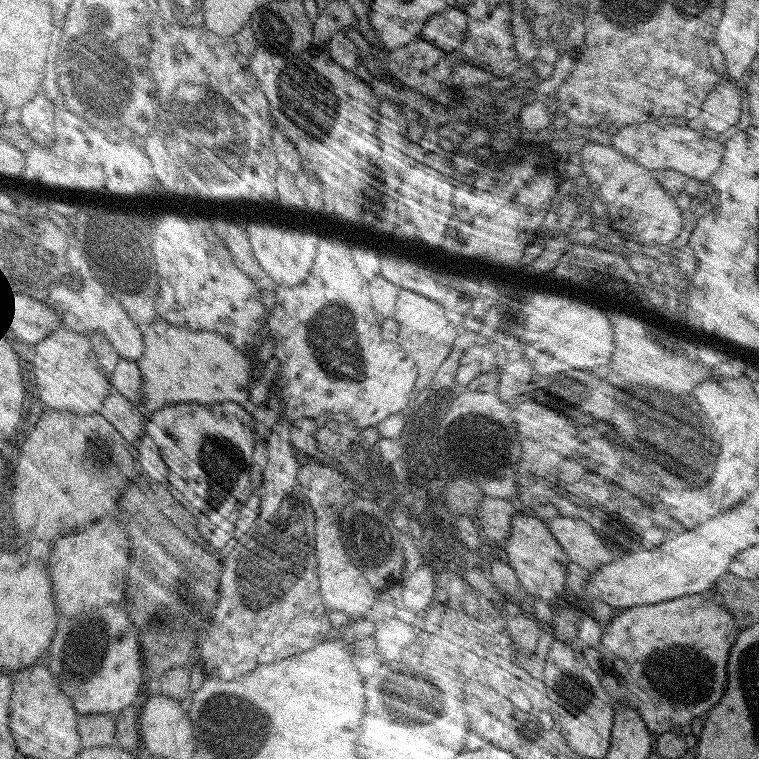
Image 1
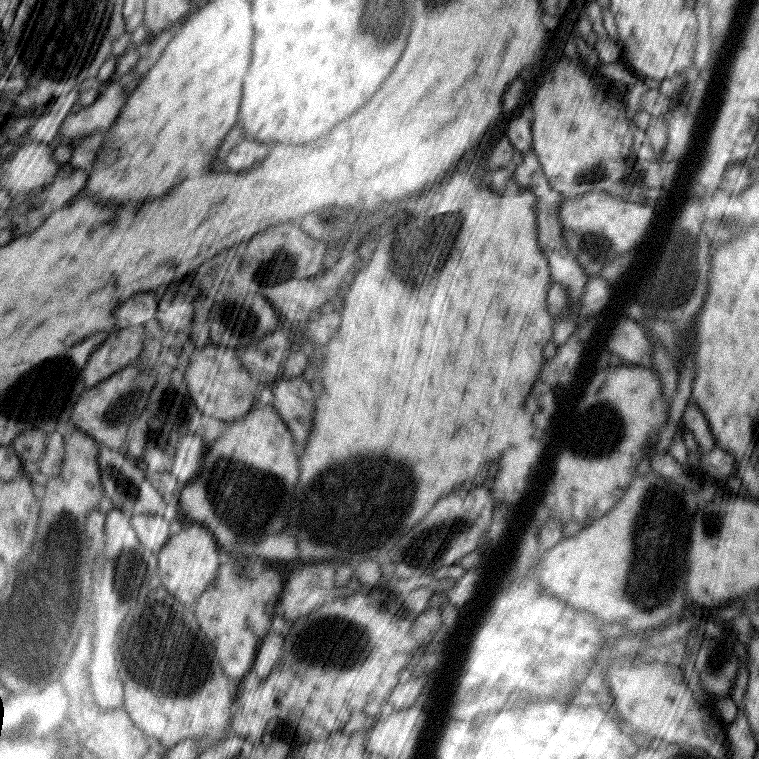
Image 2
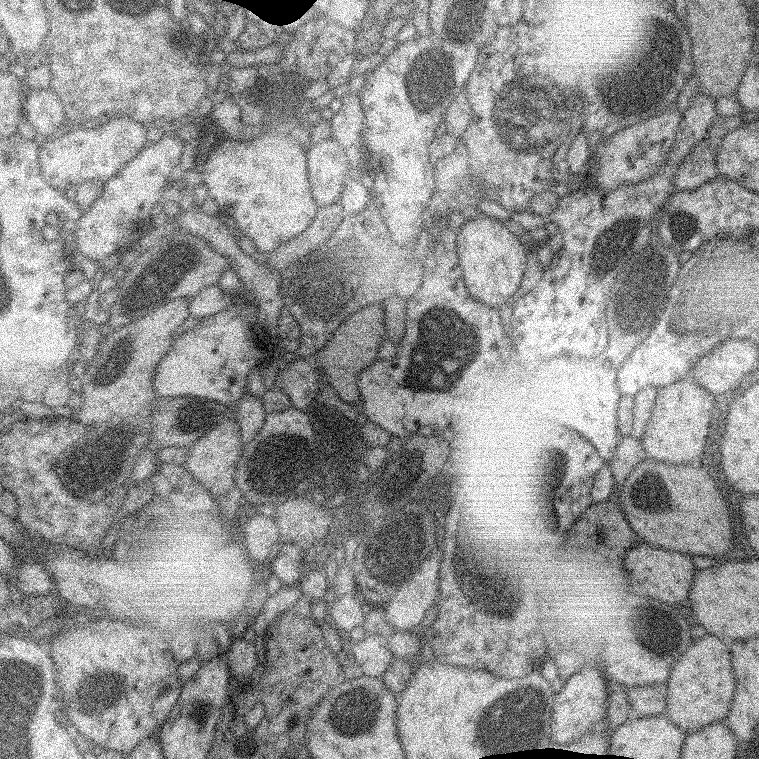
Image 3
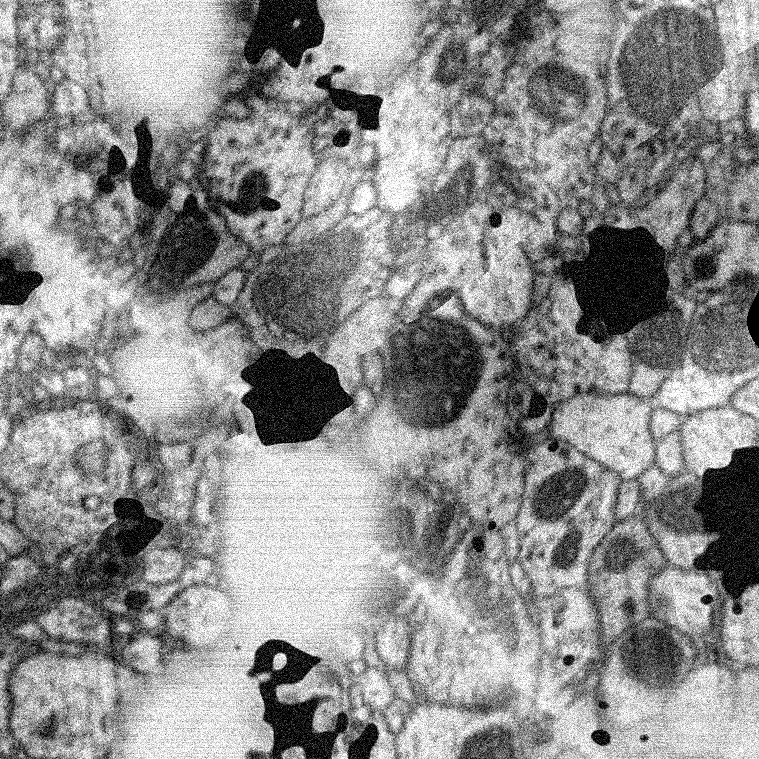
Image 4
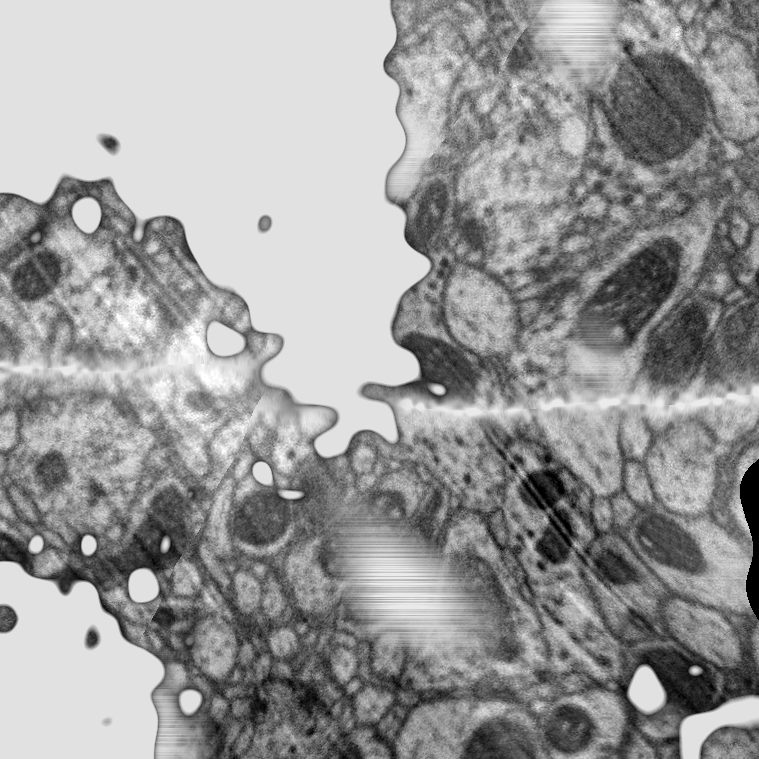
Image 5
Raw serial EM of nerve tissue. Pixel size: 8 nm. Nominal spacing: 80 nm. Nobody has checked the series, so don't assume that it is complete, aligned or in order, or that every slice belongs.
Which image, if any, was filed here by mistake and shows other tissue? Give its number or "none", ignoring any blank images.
2

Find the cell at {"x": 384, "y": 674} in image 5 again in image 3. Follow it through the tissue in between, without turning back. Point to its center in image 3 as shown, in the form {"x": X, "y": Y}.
{"x": 406, "y": 608}

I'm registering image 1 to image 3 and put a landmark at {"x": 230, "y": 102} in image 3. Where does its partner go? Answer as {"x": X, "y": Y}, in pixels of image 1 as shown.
{"x": 527, "y": 119}

